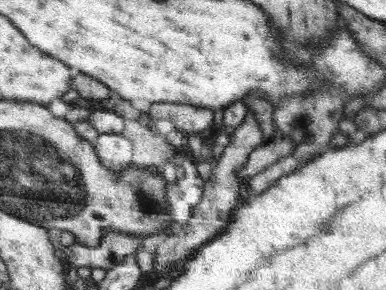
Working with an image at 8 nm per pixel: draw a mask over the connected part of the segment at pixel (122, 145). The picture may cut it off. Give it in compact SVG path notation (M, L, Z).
M106 133L96 141L96 150L100 160L104 161L112 172L122 172L132 165L134 148L130 140L121 133Z

